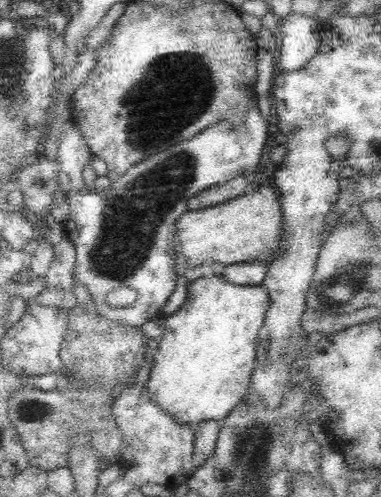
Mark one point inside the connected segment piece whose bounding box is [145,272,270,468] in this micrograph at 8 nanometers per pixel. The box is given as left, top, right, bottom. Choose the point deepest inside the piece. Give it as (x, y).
(207, 354)

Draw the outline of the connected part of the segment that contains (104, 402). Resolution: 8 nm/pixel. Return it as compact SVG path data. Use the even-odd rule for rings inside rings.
M93 301L89 305L76 304L68 310L68 330L60 348L60 359L64 367L72 374L67 374L70 384L67 389L44 392L29 385L23 385L9 399L8 418L18 431L19 441L24 447L29 465L44 470L47 474L58 468L69 466L69 450L72 438L91 442L96 455L103 464L115 463L119 459L122 433L118 429L112 404L118 392L131 383L126 376L134 375L137 359L143 351L144 336L142 328L120 324L119 320L108 319L100 314L99 307Z

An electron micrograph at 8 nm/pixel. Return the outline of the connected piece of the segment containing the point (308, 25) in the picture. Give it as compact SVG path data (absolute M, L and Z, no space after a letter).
M292 13L279 21L277 37L280 56L276 71L301 69L318 52L320 24L315 19Z

